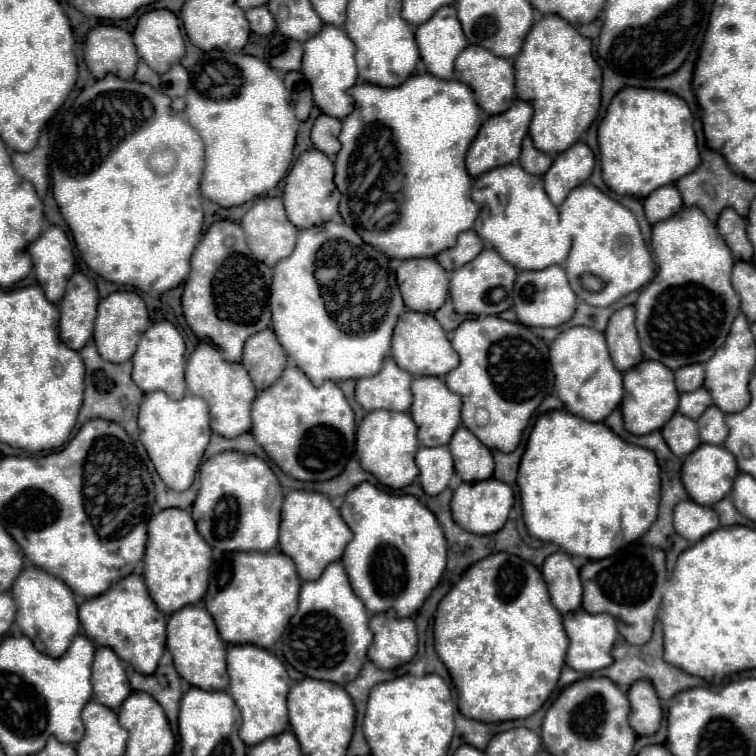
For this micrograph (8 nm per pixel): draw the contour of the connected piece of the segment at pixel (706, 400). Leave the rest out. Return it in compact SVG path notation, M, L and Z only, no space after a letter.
M699 388L695 392L685 392L681 394L681 400L679 400L679 412L683 416L689 416L693 420L697 420L709 406L713 404L709 392L705 388Z

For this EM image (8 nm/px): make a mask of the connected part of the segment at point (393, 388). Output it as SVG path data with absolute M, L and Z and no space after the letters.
M393 358L383 362L379 374L357 380L355 400L365 410L395 410L407 412L411 408L411 380L413 376L401 370Z

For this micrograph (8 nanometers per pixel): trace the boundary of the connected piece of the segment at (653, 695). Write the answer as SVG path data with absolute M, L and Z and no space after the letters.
M639 680L629 688L629 700L631 700L631 726L639 736L653 736L659 730L663 710L659 696L651 682Z

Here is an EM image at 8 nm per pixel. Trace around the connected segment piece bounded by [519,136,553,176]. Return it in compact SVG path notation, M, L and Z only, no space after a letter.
M527 136L523 140L523 152L519 156L519 164L529 172L529 174L535 174L535 176L543 176L549 166L553 162L553 156L551 154L543 154L541 150L537 150L531 142L531 138Z

